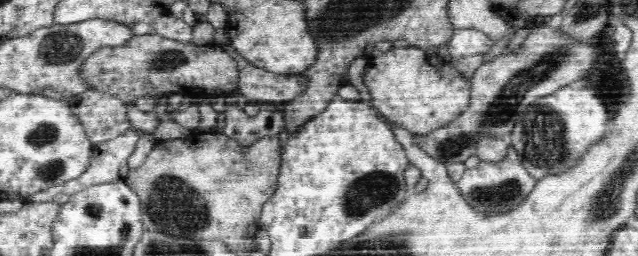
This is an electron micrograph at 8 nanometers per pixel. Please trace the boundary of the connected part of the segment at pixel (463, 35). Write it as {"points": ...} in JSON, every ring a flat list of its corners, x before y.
{"points":[[468,27,455,29,454,36,448,42,448,52,454,59,474,56,474,54,486,54,492,48,493,40,490,40,481,29]]}

